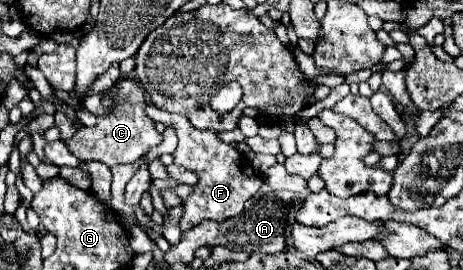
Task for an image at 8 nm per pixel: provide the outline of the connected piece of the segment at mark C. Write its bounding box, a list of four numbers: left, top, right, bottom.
[67,80,163,168]

